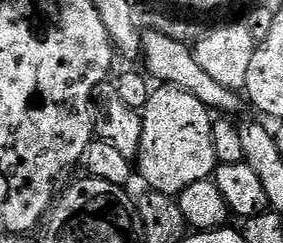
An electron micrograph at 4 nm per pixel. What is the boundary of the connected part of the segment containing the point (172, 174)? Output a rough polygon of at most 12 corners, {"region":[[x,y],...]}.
{"region":[[154,88],[135,165],[176,195],[219,164],[195,95]]}

